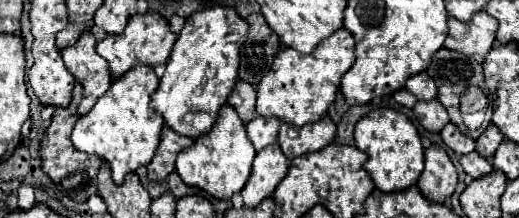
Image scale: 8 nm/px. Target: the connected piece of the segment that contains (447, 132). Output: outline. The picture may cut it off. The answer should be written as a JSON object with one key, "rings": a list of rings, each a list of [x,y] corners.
{"rings":[[[450,122],[442,128],[440,136],[442,136],[444,144],[448,148],[452,148],[456,154],[468,154],[476,148],[476,140],[470,138],[468,134],[464,134],[456,124],[450,124]]]}

